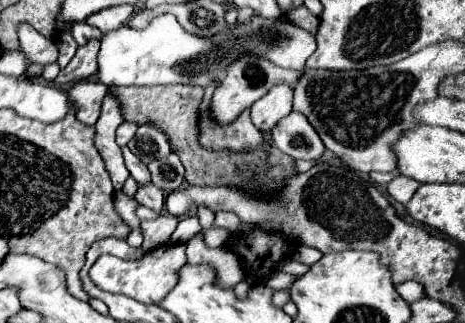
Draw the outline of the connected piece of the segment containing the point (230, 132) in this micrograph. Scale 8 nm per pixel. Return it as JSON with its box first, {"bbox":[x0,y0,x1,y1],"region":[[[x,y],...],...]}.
{"bbox":[201,82,263,152],"region":[[[217,82],[205,88],[205,96],[203,96],[203,106],[201,106],[201,144],[207,148],[215,148],[215,150],[235,150],[235,152],[249,152],[255,150],[261,142],[263,142],[263,134],[253,126],[251,118],[249,118],[249,110],[243,110],[237,120],[229,122],[227,126],[215,126],[215,122],[211,122],[209,114],[209,102],[211,96],[217,88]]]}

